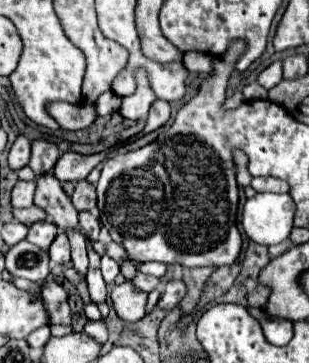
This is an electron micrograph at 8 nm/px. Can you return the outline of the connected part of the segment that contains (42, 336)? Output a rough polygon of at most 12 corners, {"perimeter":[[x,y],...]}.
{"perimeter":[[50,327],[32,331],[26,341],[42,347],[50,339]]}

